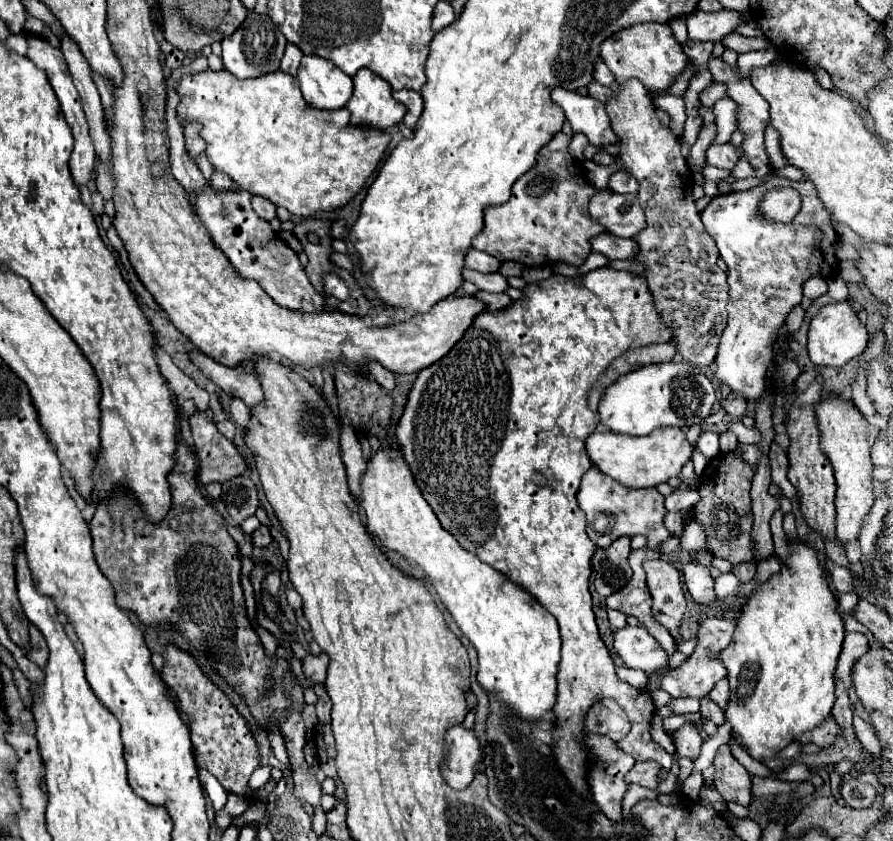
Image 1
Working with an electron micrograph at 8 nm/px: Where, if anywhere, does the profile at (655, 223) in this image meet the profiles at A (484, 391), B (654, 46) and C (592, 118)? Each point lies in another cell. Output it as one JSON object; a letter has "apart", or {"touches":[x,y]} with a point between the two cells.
{"A":{"touches":[655,307]},"B":{"touches":[638,81]},"C":{"touches":[610,123]}}

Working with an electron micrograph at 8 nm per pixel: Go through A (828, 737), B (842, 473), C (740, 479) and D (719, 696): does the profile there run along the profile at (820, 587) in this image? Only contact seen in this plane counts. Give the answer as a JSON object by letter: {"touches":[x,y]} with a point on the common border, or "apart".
{"A":{"touches":[811,729]},"B":"apart","C":"apart","D":{"touches":[729,693]}}

